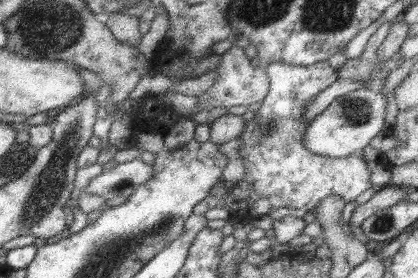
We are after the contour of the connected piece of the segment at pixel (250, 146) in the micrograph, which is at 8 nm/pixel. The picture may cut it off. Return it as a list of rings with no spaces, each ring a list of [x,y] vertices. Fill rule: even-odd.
[[[327,61],[310,66],[291,66],[277,62],[265,68],[269,89],[259,103],[255,116],[247,121],[239,135],[239,157],[244,164],[243,177],[225,187],[221,197],[206,196],[192,210],[203,215],[209,208],[221,206],[239,222],[249,223],[273,208],[291,207],[311,210],[324,196],[337,195],[346,203],[354,201],[361,192],[373,187],[369,181],[371,164],[361,154],[330,158],[309,153],[303,147],[303,133],[308,122],[301,121],[307,99],[329,87],[337,77]]]

